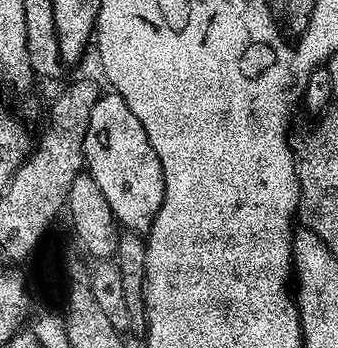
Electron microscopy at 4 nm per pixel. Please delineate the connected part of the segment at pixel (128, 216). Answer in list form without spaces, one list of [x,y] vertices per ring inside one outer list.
[[[116,93],[108,94],[98,94],[95,109],[91,109],[91,121],[87,121],[85,167],[95,185],[99,185],[103,197],[107,197],[107,205],[111,205],[114,220],[124,230],[145,233],[155,221],[159,205],[163,205],[163,165],[159,165],[159,157],[155,157],[155,149],[151,149],[151,141],[147,141],[147,133],[143,125],[139,125],[139,117],[127,109],[127,101],[123,101],[123,97]]]

